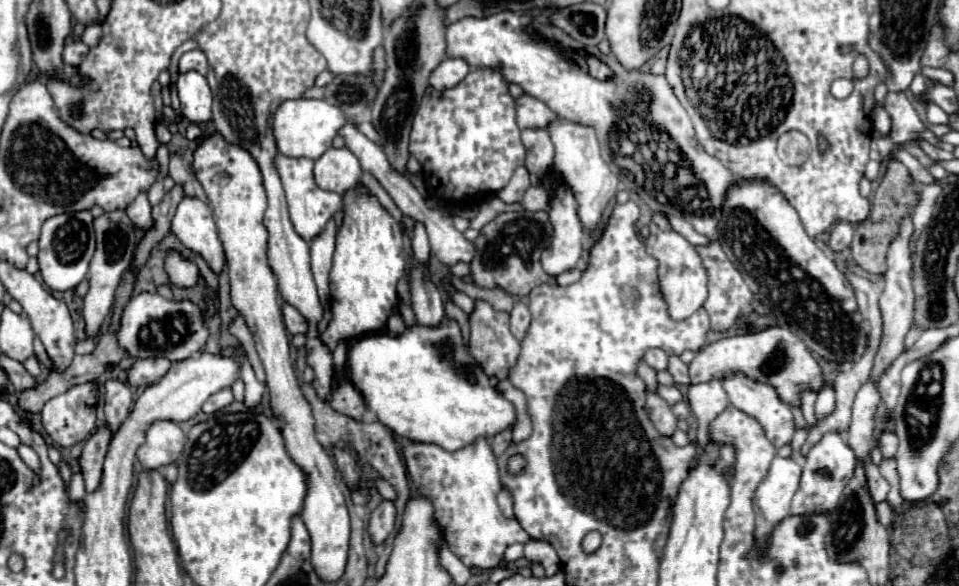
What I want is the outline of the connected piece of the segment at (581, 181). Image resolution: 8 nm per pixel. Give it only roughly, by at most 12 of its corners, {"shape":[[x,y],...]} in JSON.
{"shape":[[561,119],[547,131],[555,169],[585,231],[597,229],[619,179],[591,127]]}

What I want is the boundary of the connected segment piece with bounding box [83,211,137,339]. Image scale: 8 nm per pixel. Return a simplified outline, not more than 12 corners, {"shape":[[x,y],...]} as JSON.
{"shape":[[125,211],[95,219],[85,333],[97,337],[119,277],[131,265],[133,223]]}

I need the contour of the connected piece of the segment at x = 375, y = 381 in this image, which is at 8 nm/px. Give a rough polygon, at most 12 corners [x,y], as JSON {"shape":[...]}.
{"shape":[[455,321],[365,335],[355,389],[399,437],[457,451],[517,421]]}

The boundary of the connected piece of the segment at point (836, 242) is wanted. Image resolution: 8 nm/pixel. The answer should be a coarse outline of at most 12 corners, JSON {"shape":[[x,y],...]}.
{"shape":[[849,223],[831,229],[827,247],[837,253],[849,247],[855,229]]}

